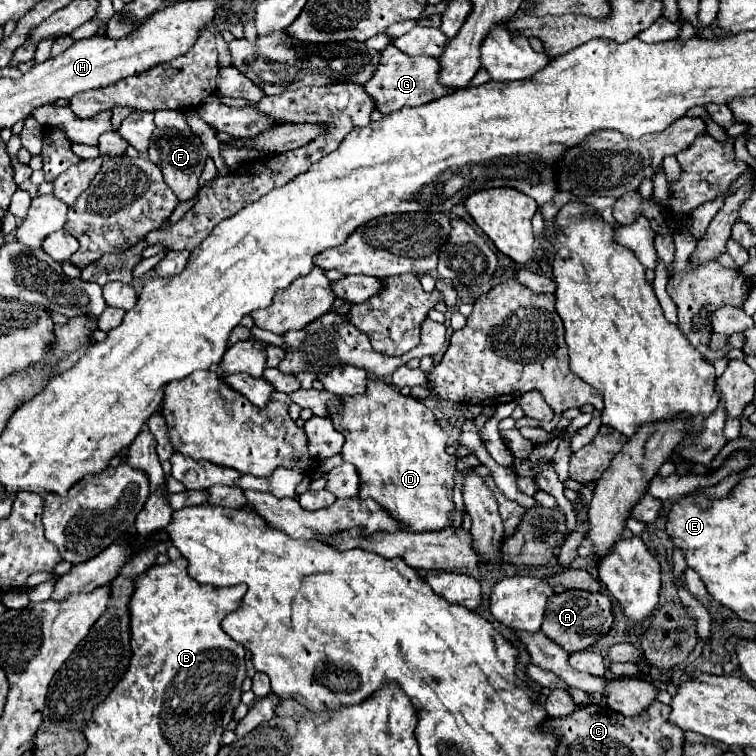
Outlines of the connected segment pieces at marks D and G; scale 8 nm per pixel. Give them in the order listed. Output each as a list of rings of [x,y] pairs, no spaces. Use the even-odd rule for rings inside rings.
[[[368,380],[368,392],[362,396],[344,398],[344,414],[332,418],[334,428],[346,438],[342,446],[344,462],[354,464],[360,476],[360,498],[372,498],[386,510],[404,530],[408,532],[436,532],[444,528],[454,528],[452,524],[452,486],[454,472],[459,458],[472,454],[461,446],[455,455],[446,454],[446,432],[440,428],[434,412],[420,400],[404,396],[390,388],[382,380]]]
[[[388,46],[386,50],[382,50],[382,54],[384,58],[380,60],[376,74],[372,76],[372,82],[364,86],[364,90],[368,90],[372,98],[376,98],[376,108],[382,114],[390,114],[402,106],[422,106],[454,92],[452,88],[440,84],[440,62],[436,58],[408,56],[396,46]]]

